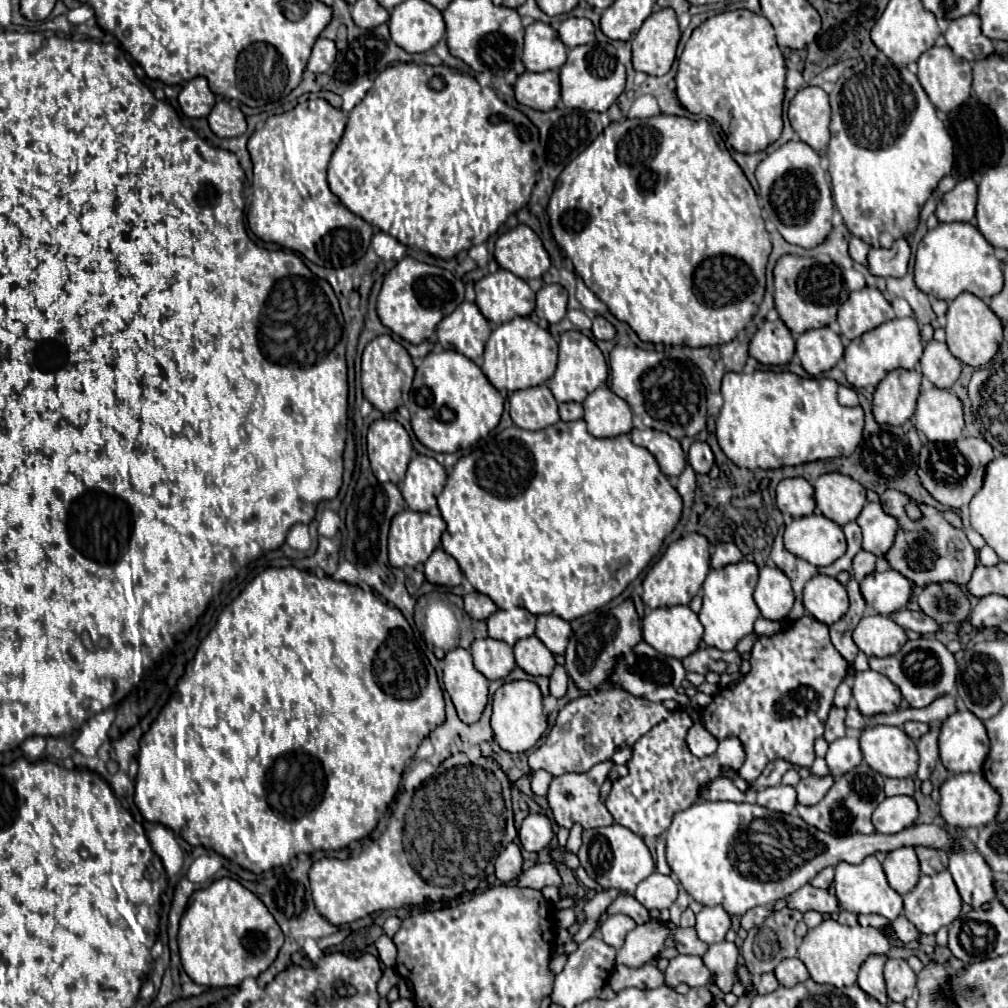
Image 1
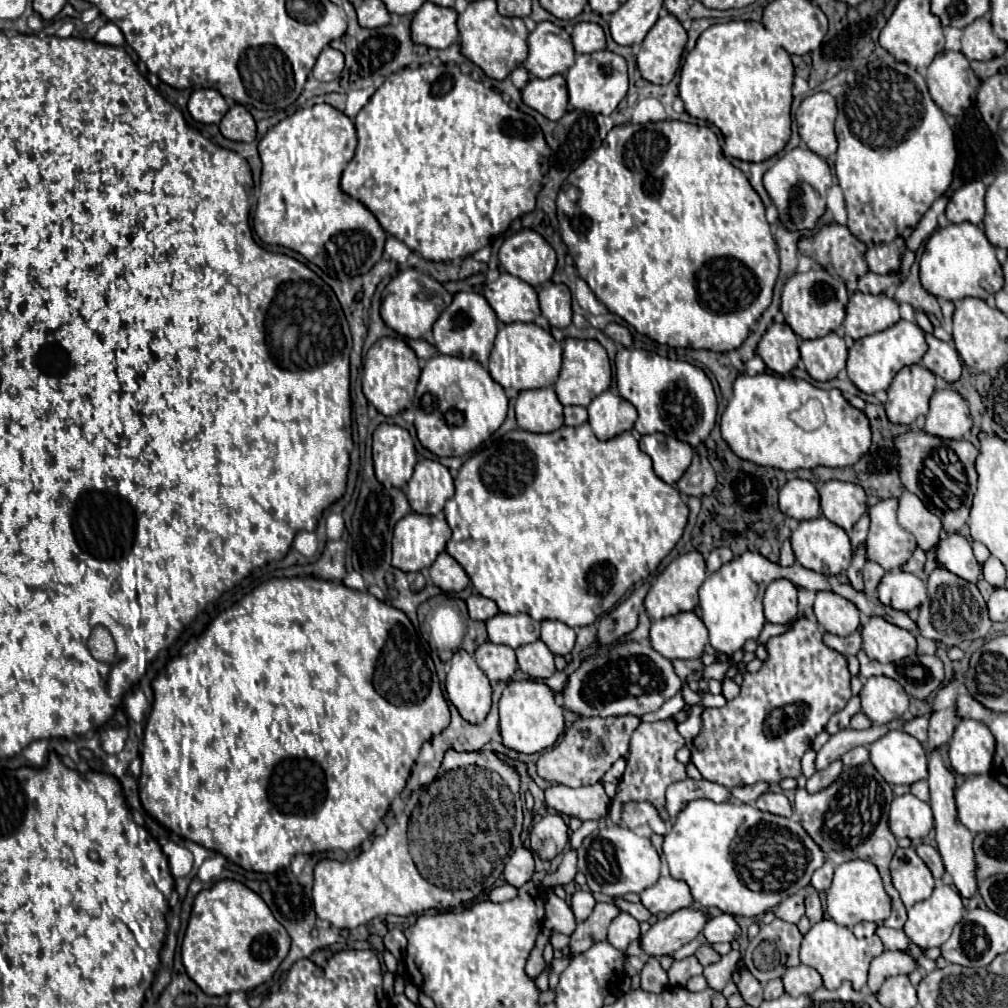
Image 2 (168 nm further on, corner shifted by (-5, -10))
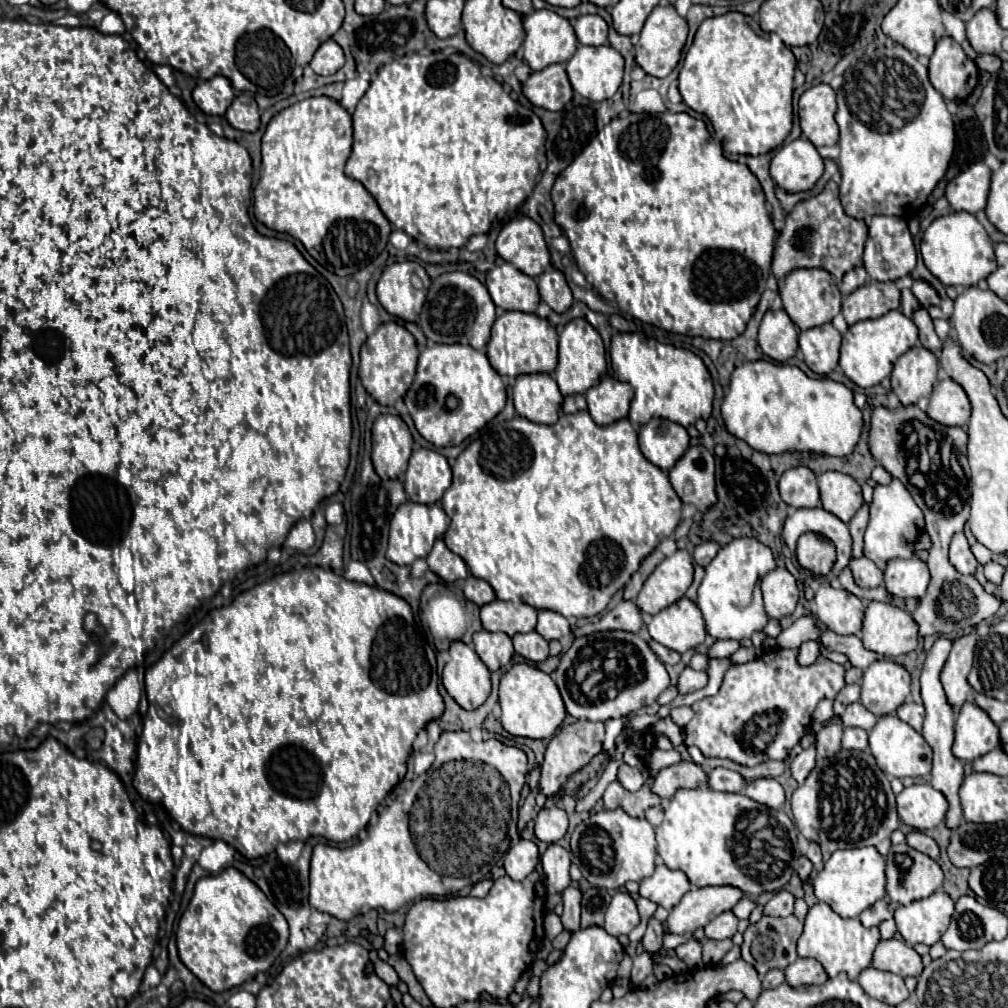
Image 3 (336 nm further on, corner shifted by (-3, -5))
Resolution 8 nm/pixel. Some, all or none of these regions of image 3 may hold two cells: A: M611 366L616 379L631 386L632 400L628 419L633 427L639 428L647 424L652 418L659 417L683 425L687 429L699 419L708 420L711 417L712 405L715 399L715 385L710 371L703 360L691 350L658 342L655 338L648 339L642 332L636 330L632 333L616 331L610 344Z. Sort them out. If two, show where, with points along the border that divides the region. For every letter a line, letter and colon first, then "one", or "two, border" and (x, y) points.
A: one

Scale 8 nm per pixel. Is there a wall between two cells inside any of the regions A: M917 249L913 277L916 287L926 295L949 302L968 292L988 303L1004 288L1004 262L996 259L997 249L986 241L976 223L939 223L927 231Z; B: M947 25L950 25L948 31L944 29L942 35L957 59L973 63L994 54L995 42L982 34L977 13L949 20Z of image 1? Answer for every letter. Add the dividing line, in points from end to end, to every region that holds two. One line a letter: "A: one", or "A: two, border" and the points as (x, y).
A: one
B: one

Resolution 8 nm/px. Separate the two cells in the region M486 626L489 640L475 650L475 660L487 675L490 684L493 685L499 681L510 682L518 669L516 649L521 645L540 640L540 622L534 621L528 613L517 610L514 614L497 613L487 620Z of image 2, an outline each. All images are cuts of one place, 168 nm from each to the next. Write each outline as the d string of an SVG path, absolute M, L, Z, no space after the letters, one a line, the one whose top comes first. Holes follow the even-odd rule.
M497 613L486 622L489 641L508 645L516 650L521 645L540 640L540 622L534 621L528 613Z
M488 640L475 650L474 657L492 685L499 681L510 682L518 669L516 650L508 645Z

